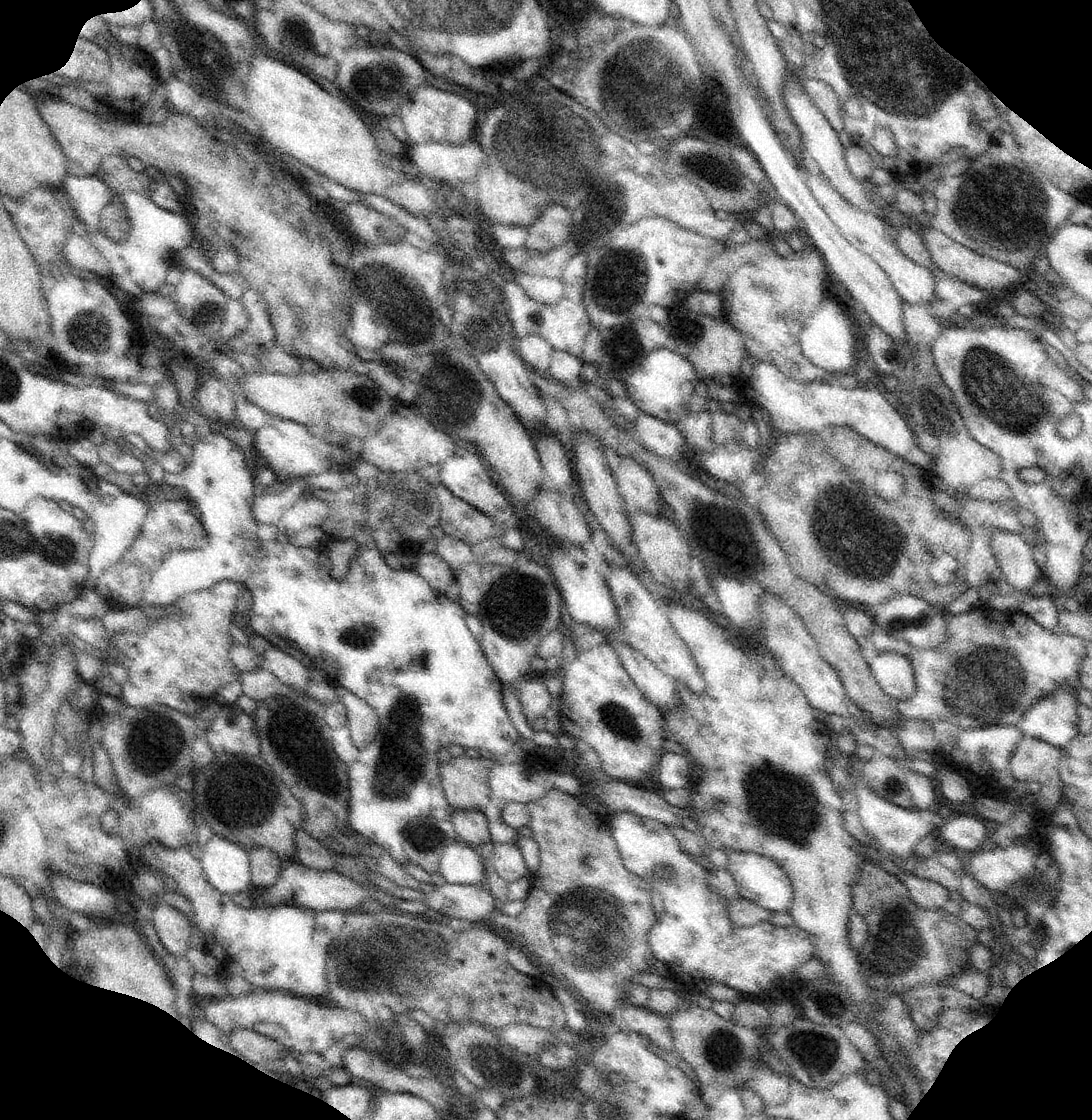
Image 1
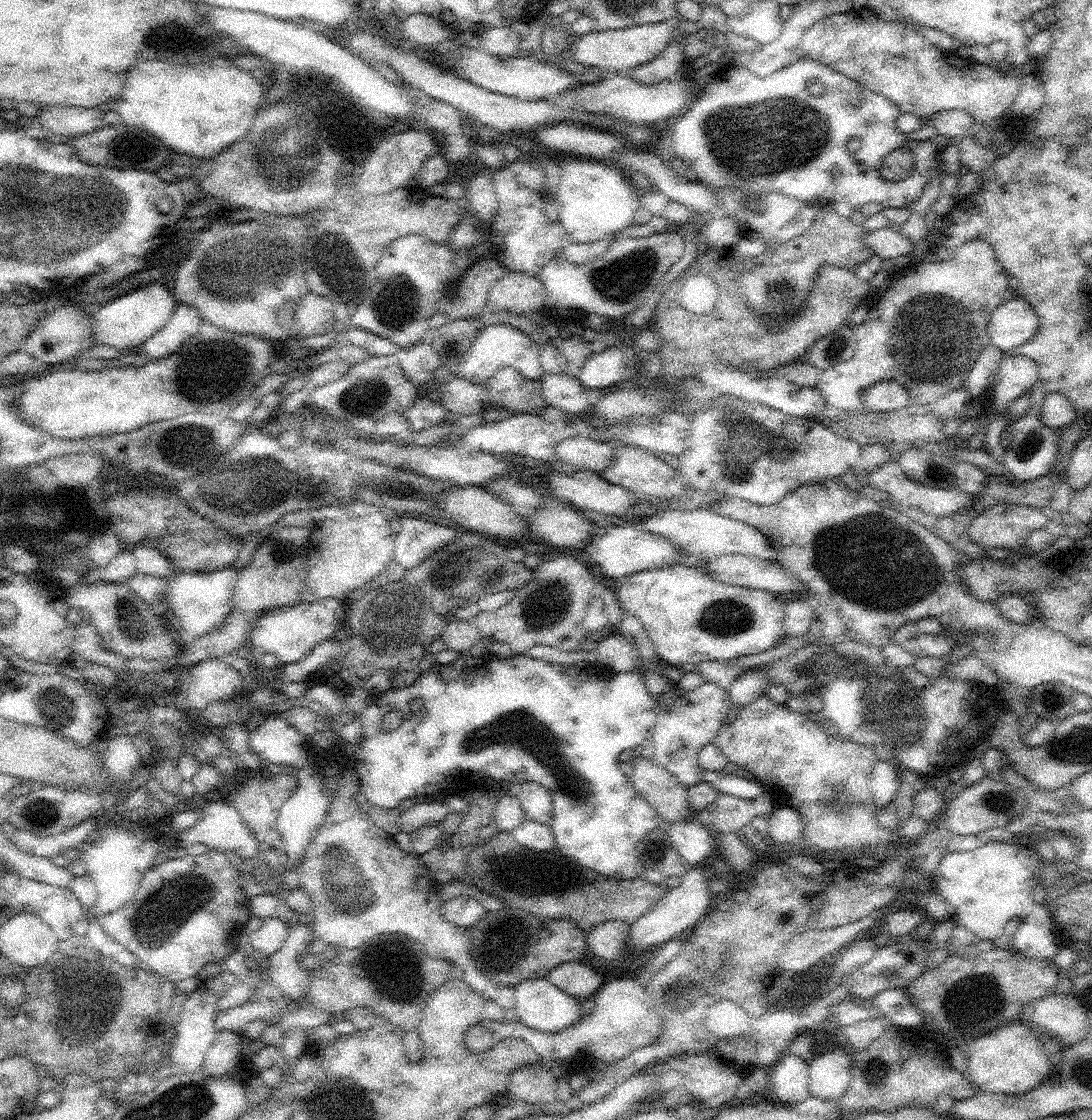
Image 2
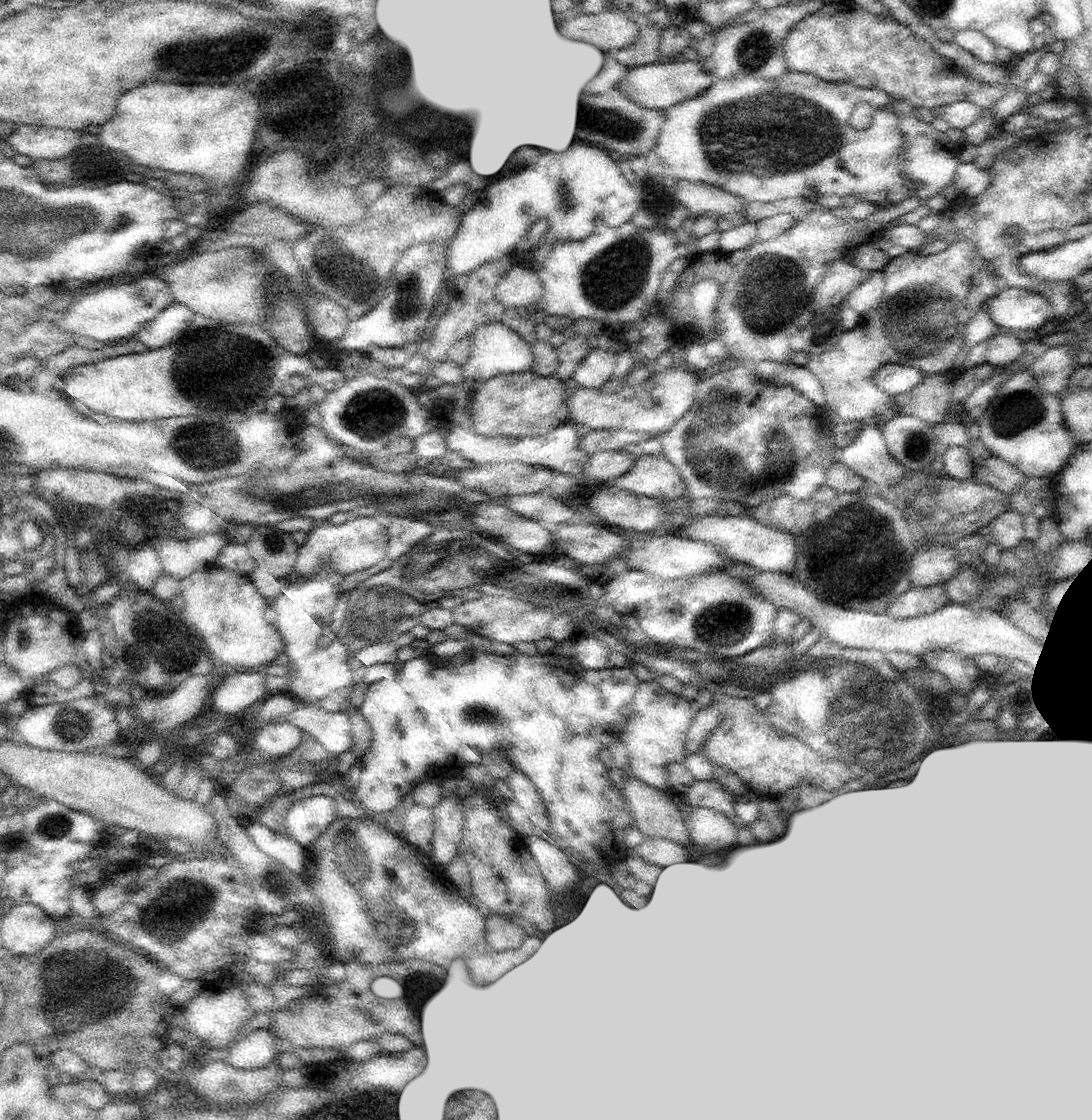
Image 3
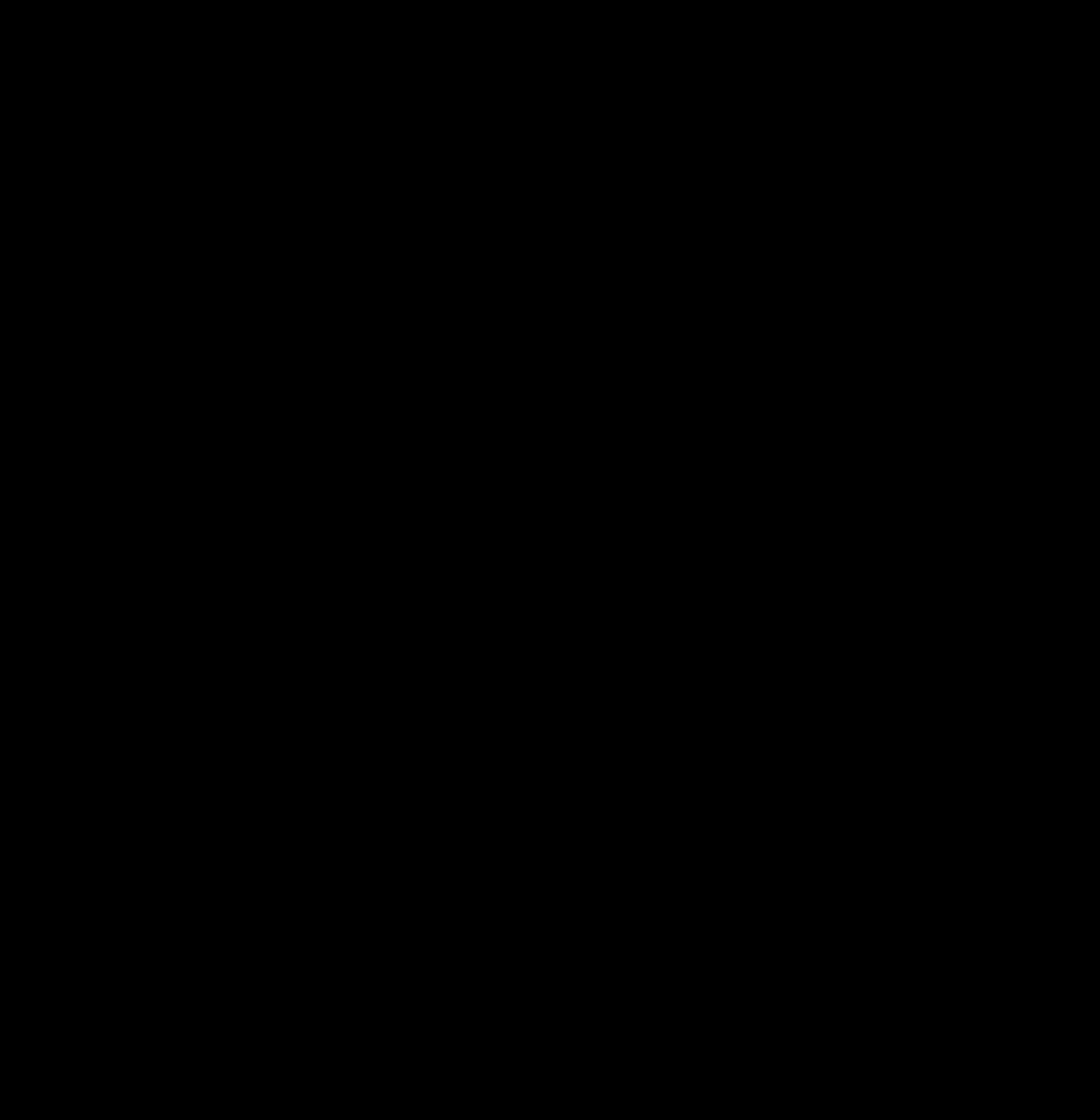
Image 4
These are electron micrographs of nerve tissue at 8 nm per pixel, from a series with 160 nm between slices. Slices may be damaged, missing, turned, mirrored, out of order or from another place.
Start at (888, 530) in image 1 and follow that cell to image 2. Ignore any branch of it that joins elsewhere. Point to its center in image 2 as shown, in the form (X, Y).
(733, 334)

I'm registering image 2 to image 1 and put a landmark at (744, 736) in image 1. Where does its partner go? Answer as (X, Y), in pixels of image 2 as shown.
(799, 540)

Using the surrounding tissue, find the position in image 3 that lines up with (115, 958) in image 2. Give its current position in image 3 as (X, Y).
(118, 955)

